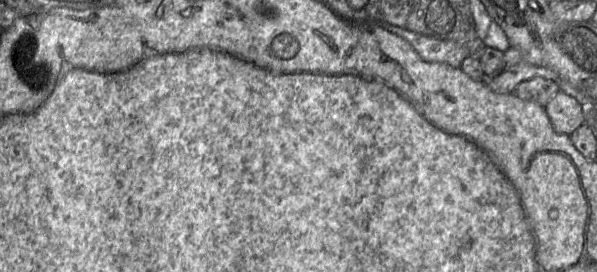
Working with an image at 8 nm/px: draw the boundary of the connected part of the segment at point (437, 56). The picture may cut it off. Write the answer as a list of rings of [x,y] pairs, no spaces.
[[[385,22],[376,23],[408,41],[420,57],[427,62],[445,63],[452,67],[460,67],[463,60],[470,56],[467,46],[459,42],[435,39]]]

